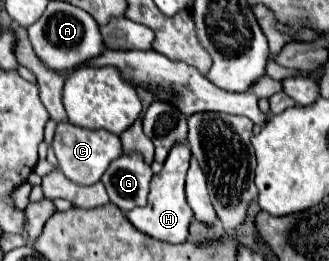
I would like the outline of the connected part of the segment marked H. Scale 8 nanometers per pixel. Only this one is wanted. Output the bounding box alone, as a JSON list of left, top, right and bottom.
[127,142,193,244]

